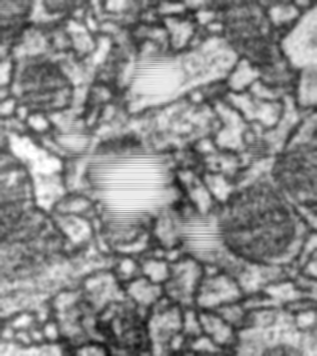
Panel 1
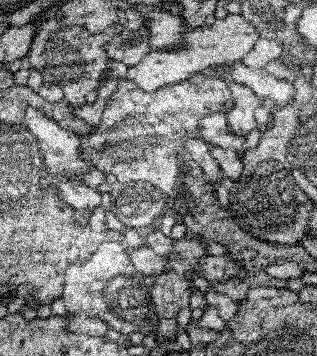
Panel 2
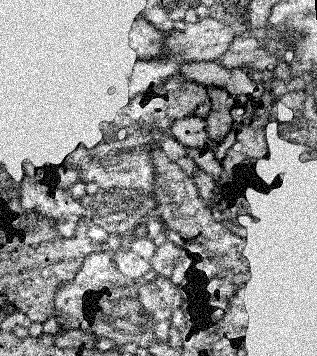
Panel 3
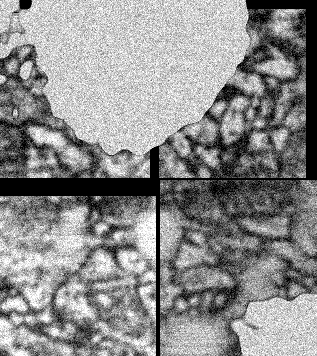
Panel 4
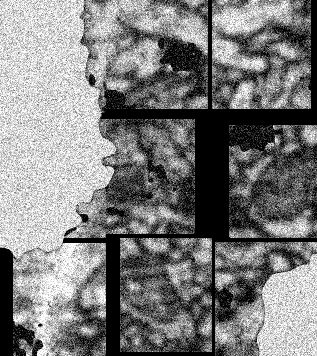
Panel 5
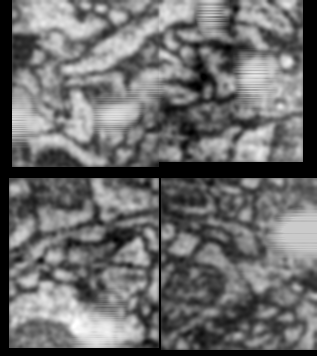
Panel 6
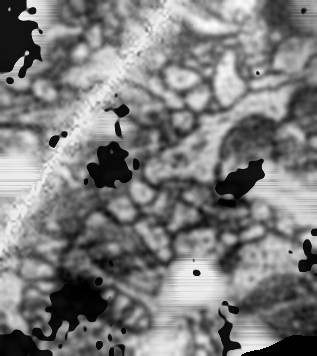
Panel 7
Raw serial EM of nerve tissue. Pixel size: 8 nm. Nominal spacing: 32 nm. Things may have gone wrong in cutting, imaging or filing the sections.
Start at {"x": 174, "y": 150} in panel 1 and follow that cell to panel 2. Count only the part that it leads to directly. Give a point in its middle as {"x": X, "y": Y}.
{"x": 145, "y": 144}

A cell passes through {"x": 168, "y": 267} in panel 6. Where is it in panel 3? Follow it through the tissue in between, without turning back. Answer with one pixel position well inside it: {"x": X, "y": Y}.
{"x": 161, "y": 299}

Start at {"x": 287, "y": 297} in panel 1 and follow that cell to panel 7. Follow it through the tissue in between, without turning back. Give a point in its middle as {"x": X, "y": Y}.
{"x": 260, "y": 210}

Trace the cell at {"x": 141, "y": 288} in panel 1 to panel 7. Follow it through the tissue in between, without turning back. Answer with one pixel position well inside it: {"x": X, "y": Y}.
{"x": 122, "y": 207}

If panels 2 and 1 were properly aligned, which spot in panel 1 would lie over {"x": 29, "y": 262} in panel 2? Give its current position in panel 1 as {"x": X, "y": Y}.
{"x": 22, "y": 292}

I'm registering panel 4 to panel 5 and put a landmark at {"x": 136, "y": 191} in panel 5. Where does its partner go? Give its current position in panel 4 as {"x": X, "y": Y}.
{"x": 144, "y": 208}

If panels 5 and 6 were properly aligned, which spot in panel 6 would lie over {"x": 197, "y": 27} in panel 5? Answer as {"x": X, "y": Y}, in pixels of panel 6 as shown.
{"x": 128, "y": 33}

